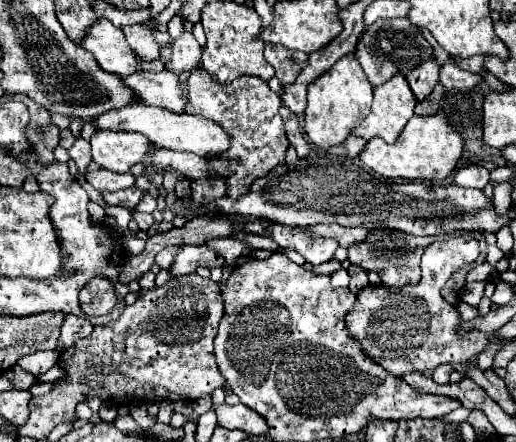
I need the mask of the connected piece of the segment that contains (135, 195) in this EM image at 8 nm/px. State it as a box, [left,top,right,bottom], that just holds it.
[102,188,142,210]

